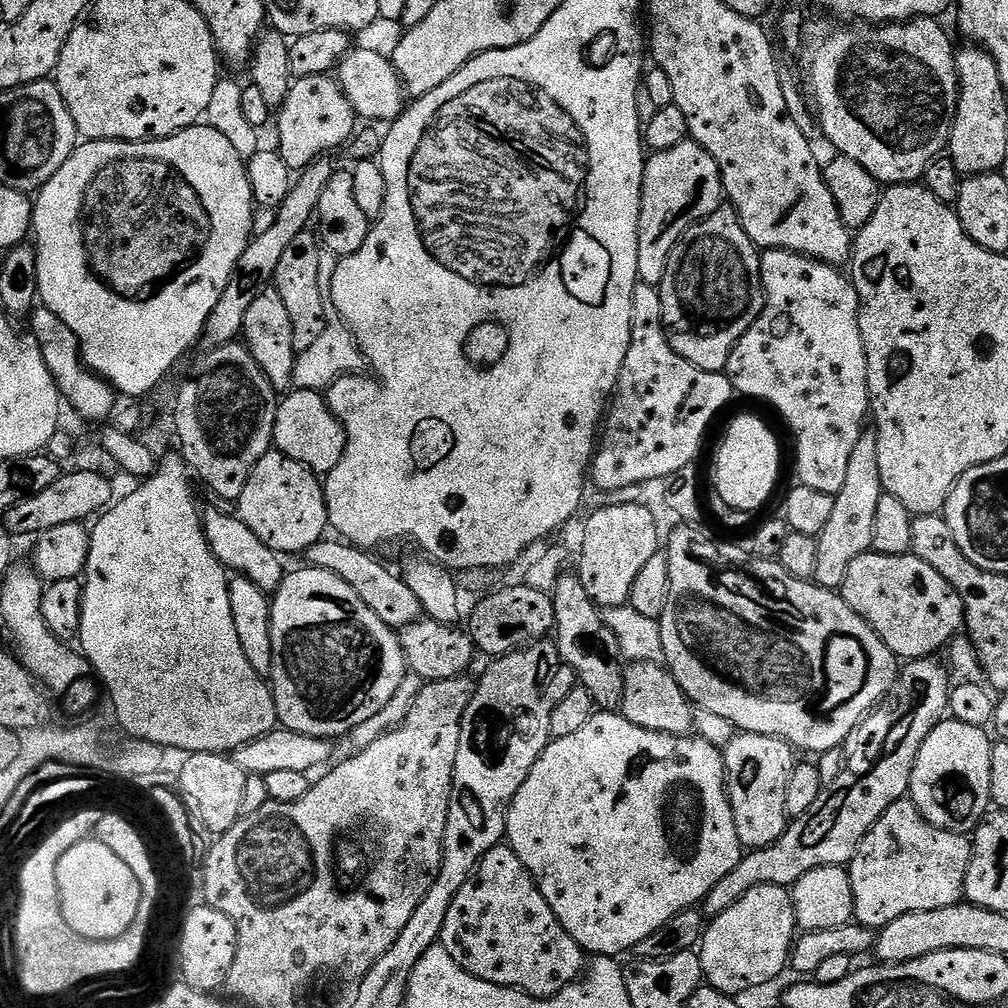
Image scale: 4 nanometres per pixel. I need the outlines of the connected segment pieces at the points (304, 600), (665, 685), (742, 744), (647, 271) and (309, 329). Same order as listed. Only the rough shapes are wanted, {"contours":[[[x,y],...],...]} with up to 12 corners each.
{"contours":[[[338,574],[271,597],[279,727],[339,738],[410,672]],[[660,662],[624,669],[622,715],[686,736],[694,705]],[[777,736],[723,748],[741,849],[778,842],[798,763]],[[689,138],[647,157],[639,283],[725,200],[718,162]],[[305,230],[278,261],[274,287],[294,350],[330,322],[318,286],[322,244]]]}

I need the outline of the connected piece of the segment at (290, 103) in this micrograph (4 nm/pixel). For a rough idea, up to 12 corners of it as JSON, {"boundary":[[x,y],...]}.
{"boundary":[[331,75],[299,78],[278,109],[278,151],[303,170],[358,125]]}

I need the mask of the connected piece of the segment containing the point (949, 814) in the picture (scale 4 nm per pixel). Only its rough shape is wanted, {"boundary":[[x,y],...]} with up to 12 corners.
{"boundary":[[985,729],[930,730],[908,783],[926,822],[972,834],[992,804]]}

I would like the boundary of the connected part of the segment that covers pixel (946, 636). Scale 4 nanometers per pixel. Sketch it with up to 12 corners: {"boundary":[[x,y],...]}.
{"boundary":[[863,552],[839,593],[901,661],[964,628],[914,555]]}

